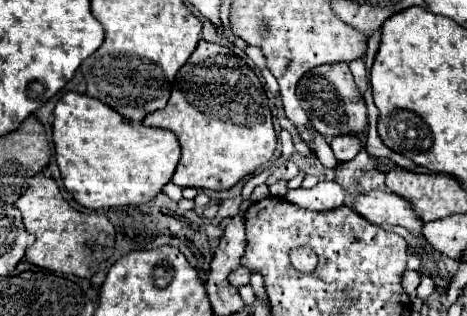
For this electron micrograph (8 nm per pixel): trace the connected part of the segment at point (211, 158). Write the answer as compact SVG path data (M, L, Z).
M200 40L188 62L178 70L172 96L164 110L148 114L144 126L164 128L178 136L182 146L182 158L176 166L172 182L178 186L194 188L212 188L226 190L238 184L244 176L254 174L258 168L268 164L274 158L278 140L272 126L272 114L268 108L268 98L264 98L264 88L256 72L230 48L218 46L206 40Z

